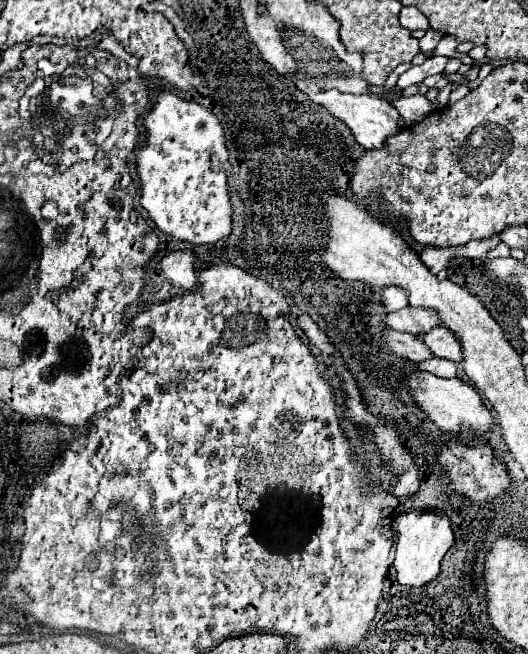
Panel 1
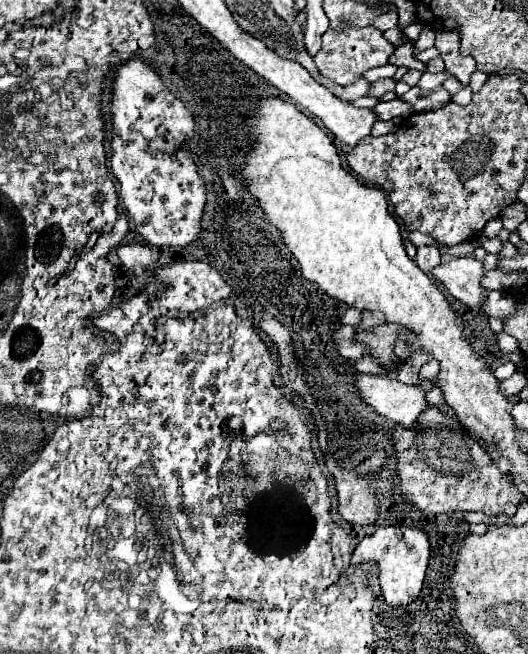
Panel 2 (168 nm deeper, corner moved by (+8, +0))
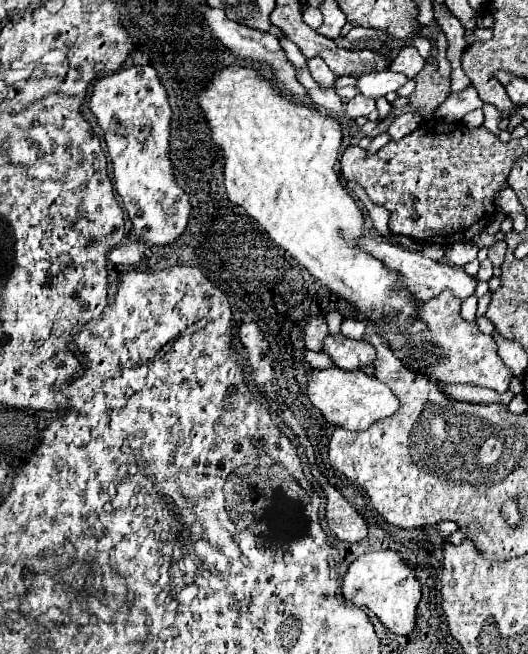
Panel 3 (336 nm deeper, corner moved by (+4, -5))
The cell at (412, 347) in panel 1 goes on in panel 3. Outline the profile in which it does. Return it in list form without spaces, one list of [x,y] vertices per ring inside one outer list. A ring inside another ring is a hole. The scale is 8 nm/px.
[[[307,317],[307,325],[305,325],[305,347],[309,347],[311,351],[323,351],[323,341],[329,335],[327,329],[327,321],[323,317]]]

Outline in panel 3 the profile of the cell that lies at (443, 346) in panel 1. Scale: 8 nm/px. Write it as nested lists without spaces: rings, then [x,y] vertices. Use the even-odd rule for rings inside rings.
[[[329,335],[325,339],[325,351],[331,355],[337,367],[347,371],[359,371],[365,365],[375,363],[375,349],[367,341],[353,341],[343,335]]]

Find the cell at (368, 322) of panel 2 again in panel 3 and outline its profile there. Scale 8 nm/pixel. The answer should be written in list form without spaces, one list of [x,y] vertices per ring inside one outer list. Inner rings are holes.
[[[345,317],[341,325],[341,333],[349,339],[363,339],[365,335],[365,321],[359,321],[355,317]]]

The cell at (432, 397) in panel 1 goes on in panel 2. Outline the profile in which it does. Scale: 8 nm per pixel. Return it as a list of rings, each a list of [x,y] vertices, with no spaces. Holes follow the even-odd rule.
[[[355,376],[355,390],[359,398],[373,408],[383,418],[399,422],[403,426],[413,426],[417,416],[429,406],[425,392],[419,386],[407,386],[399,380],[377,376]]]

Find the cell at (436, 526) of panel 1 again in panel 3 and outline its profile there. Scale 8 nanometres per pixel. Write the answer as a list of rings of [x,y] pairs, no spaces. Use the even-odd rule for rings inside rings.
[[[385,549],[385,551],[373,551],[367,555],[357,557],[345,579],[343,579],[343,595],[359,607],[369,607],[379,621],[391,629],[393,633],[407,635],[415,627],[415,609],[421,601],[421,583],[415,577],[417,567],[409,565],[399,551]]]

